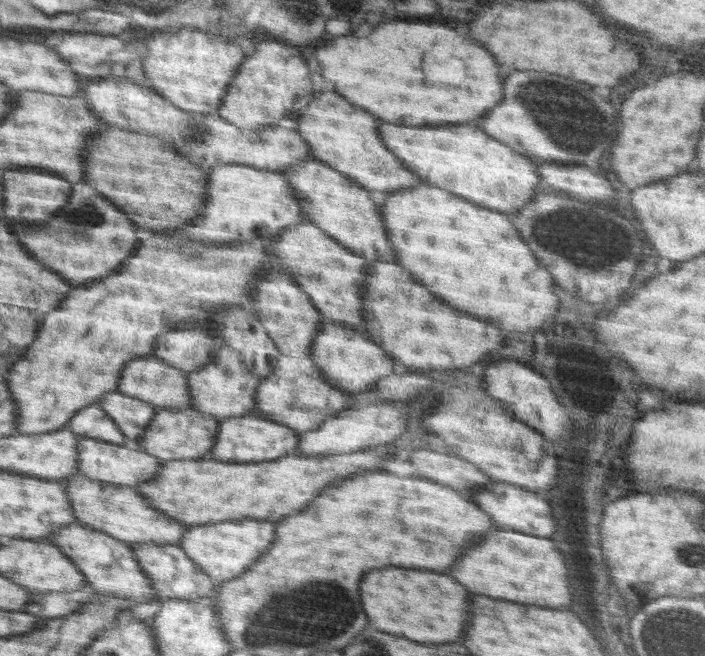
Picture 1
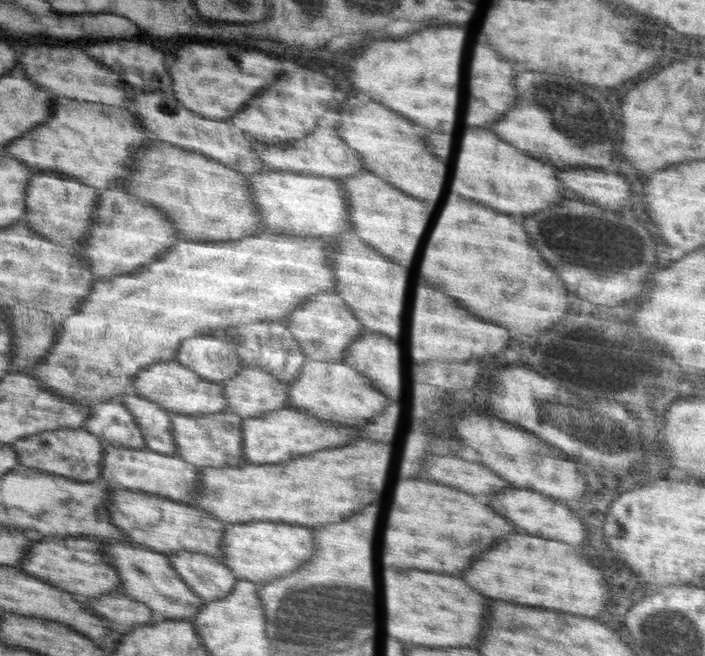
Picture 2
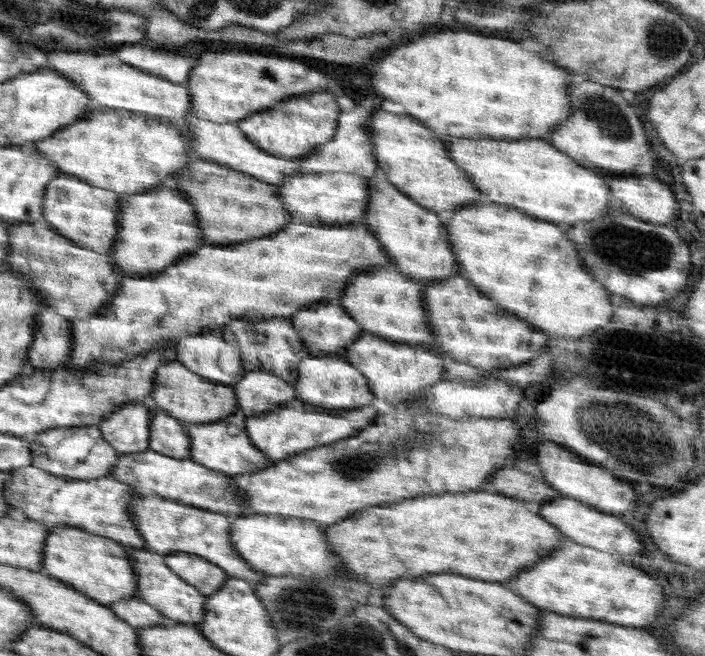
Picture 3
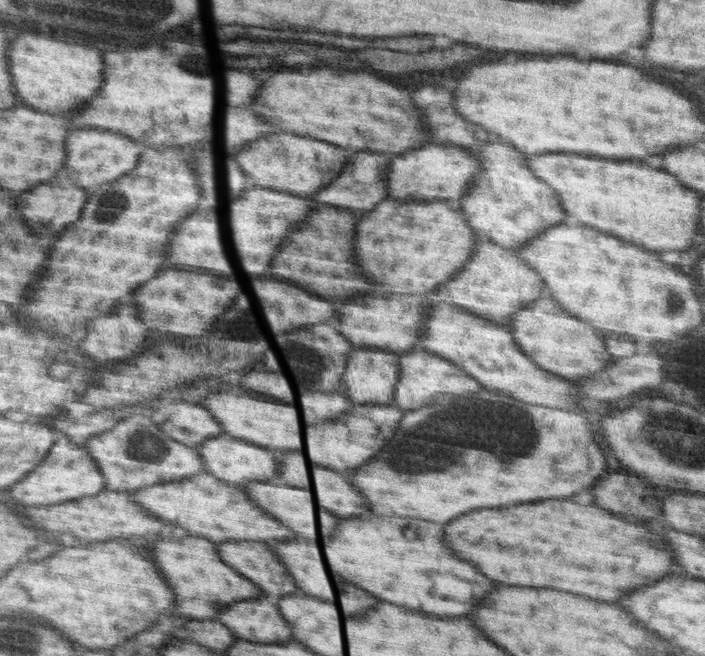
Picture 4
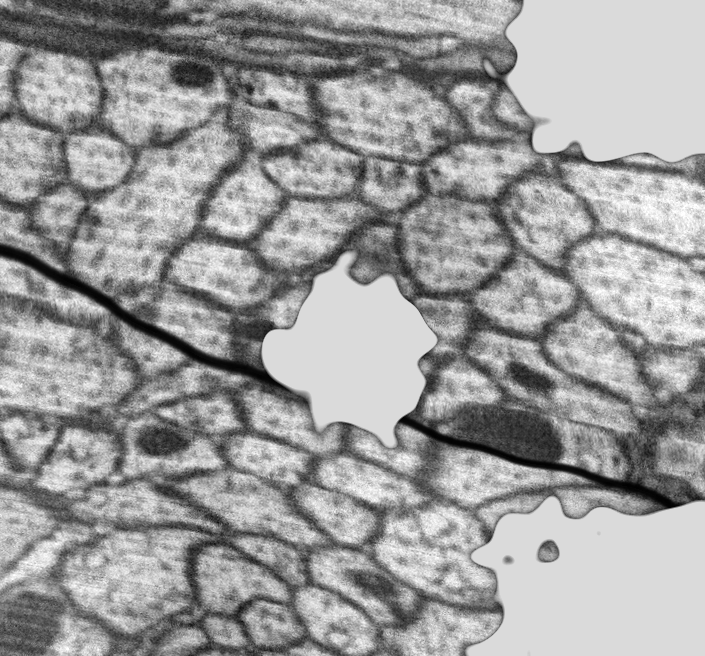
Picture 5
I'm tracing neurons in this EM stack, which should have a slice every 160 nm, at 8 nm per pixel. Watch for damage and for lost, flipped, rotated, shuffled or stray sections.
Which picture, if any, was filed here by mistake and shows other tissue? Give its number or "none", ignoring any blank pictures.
none

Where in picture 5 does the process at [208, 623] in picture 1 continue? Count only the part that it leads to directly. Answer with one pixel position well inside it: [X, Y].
[333, 621]

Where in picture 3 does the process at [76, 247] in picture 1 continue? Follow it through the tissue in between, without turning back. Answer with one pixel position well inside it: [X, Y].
[159, 228]

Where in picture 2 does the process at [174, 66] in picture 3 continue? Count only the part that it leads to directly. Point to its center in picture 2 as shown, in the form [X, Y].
[146, 70]

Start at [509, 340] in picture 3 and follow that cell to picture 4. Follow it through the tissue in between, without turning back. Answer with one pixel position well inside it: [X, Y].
[571, 348]

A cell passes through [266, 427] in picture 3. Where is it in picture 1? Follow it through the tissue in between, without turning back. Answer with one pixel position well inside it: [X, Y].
[244, 439]

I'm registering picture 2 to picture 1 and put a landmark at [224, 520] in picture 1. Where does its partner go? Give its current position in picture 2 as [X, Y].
[239, 523]

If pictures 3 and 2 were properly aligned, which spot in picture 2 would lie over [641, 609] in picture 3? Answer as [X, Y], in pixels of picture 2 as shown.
[630, 607]

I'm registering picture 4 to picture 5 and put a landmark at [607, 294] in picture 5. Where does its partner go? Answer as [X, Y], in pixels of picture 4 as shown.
[603, 290]

